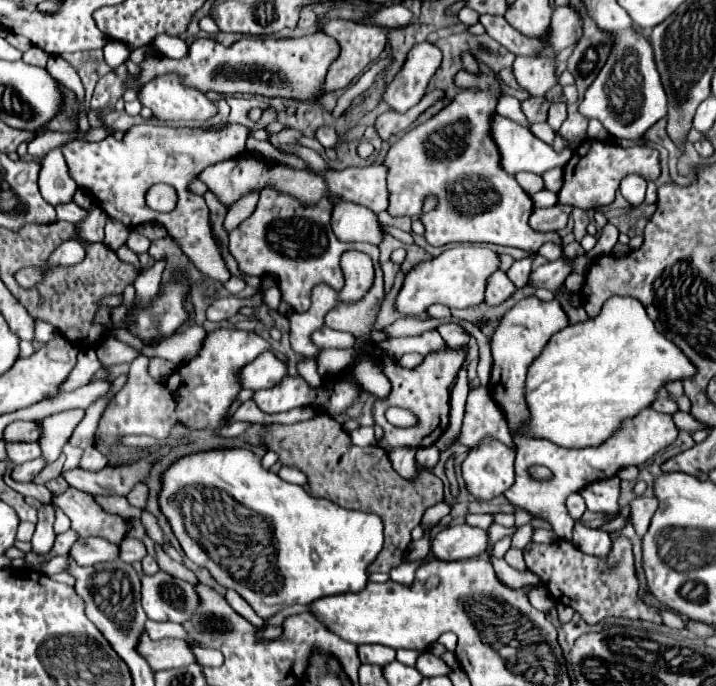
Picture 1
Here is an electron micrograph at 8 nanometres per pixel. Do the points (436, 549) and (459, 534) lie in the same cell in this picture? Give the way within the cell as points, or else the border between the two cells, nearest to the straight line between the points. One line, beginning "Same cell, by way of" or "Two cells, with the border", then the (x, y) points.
Same cell, by way of (447, 541)

